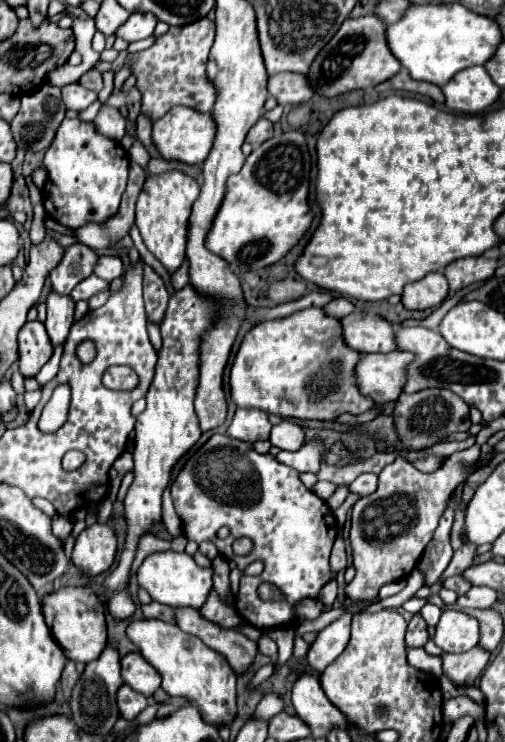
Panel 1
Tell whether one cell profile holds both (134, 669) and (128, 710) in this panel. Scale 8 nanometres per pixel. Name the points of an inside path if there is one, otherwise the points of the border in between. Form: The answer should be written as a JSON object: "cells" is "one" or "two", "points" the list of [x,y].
{"cells":"two","points":[[123,683],[127,683],[128,685],[130,685],[132,689],[134,689],[134,691],[142,693],[142,695],[144,695],[144,697],[147,698]]}

